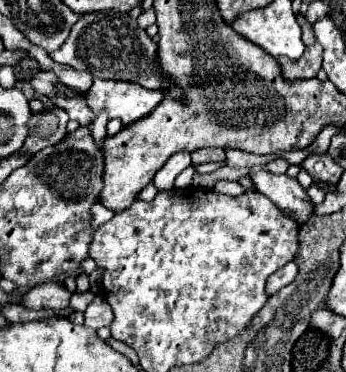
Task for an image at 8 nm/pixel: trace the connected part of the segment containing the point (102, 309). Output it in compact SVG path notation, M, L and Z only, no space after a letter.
M97 294L95 300L85 310L85 326L93 328L93 330L97 330L101 326L109 326L111 316L113 316L113 312L111 312L111 306L107 304L105 296Z

